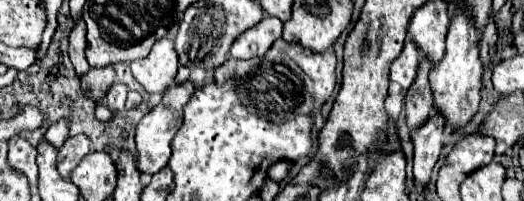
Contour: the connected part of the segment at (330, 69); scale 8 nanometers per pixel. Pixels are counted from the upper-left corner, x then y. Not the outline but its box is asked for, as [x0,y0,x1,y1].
[214,40,336,124]

